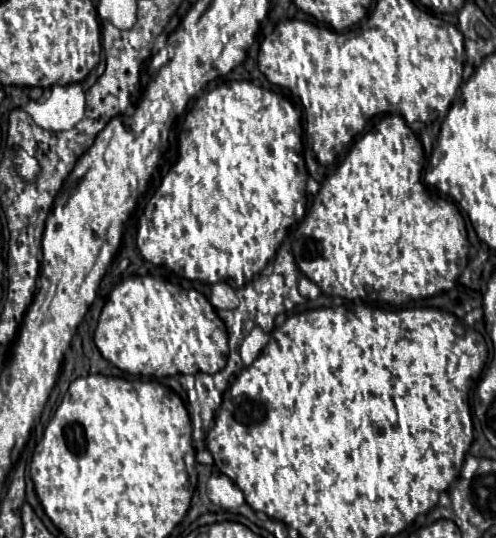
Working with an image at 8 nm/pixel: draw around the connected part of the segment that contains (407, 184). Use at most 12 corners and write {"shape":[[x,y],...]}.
{"shape":[[399,115],[321,183],[293,255],[323,293],[401,306],[467,265]]}

